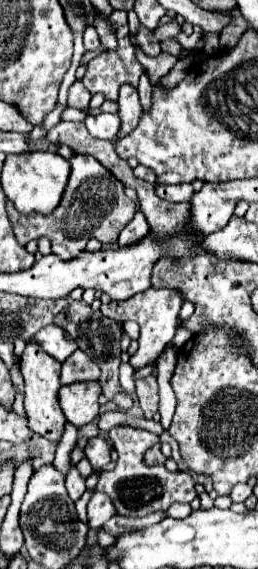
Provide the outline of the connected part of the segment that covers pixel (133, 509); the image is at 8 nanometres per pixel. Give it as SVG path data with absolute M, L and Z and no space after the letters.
M116 426L110 430L110 440L118 452L118 462L112 472L100 472L100 480L94 490L86 490L75 502L76 515L82 522L87 523L87 504L96 492L104 492L110 496L116 512L122 516L144 516L156 510L166 510L174 502L192 502L196 498L194 478L188 472L168 472L164 466L144 466L142 454L158 440L156 434L132 428L132 426Z

